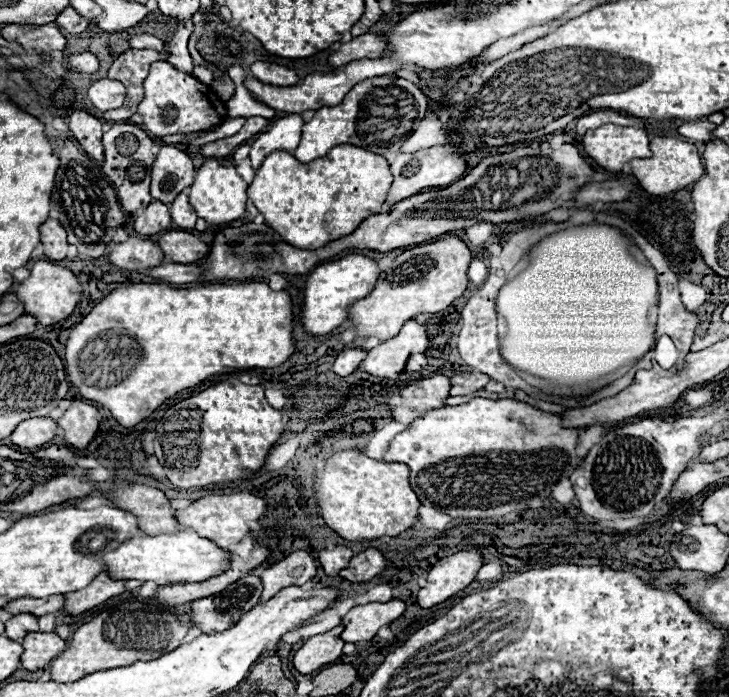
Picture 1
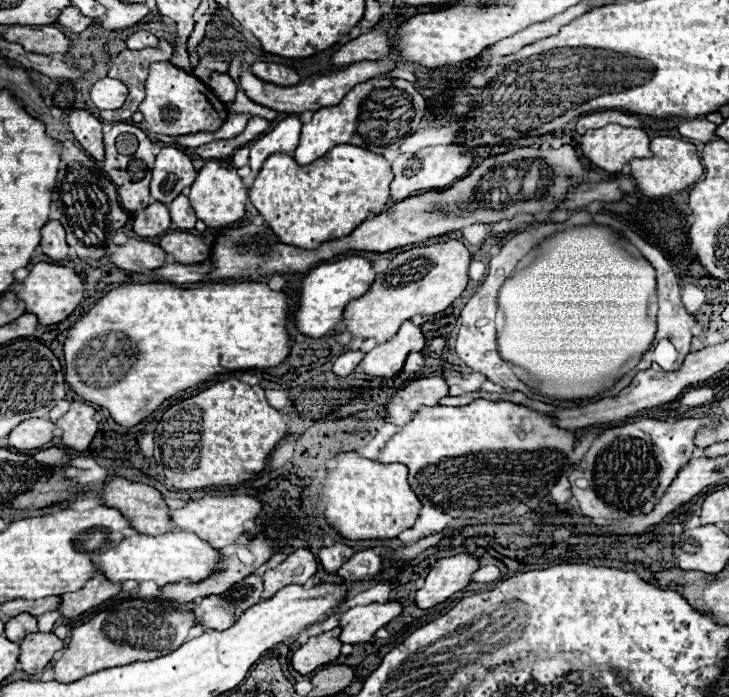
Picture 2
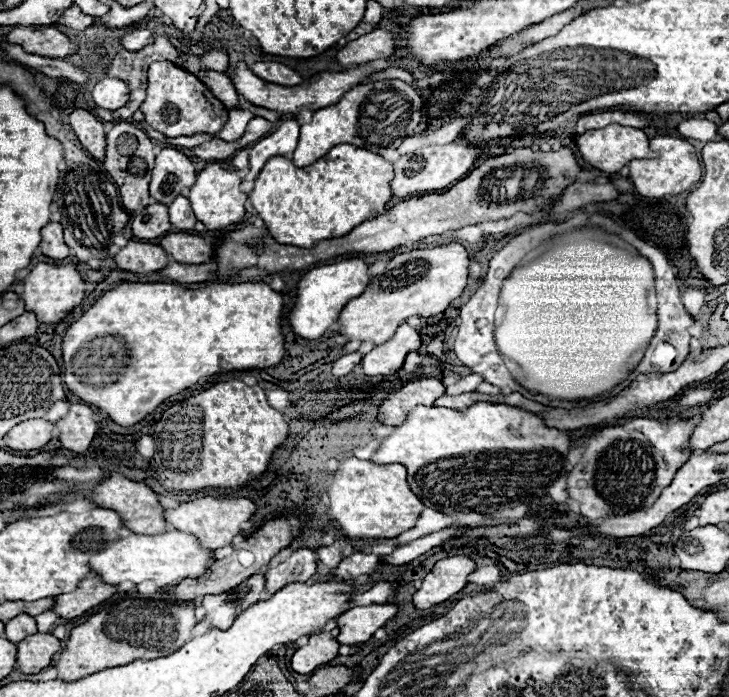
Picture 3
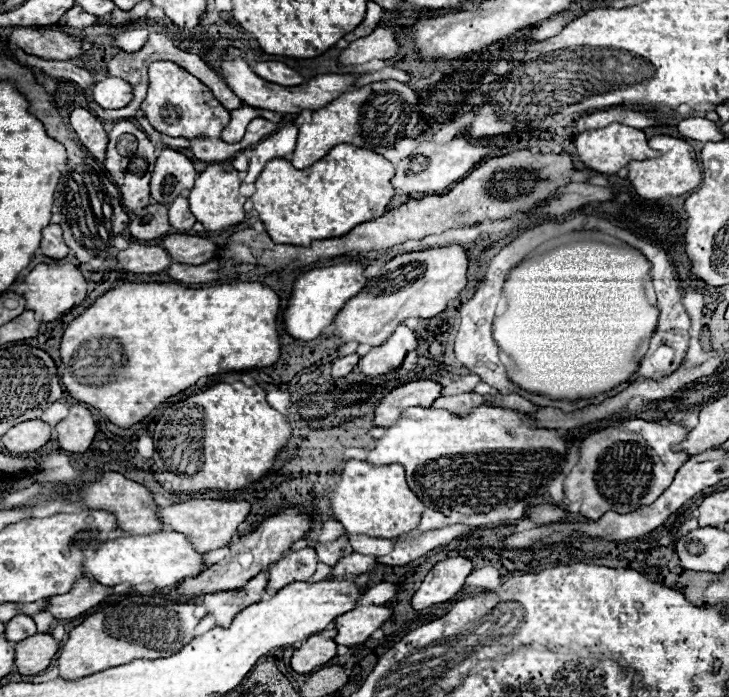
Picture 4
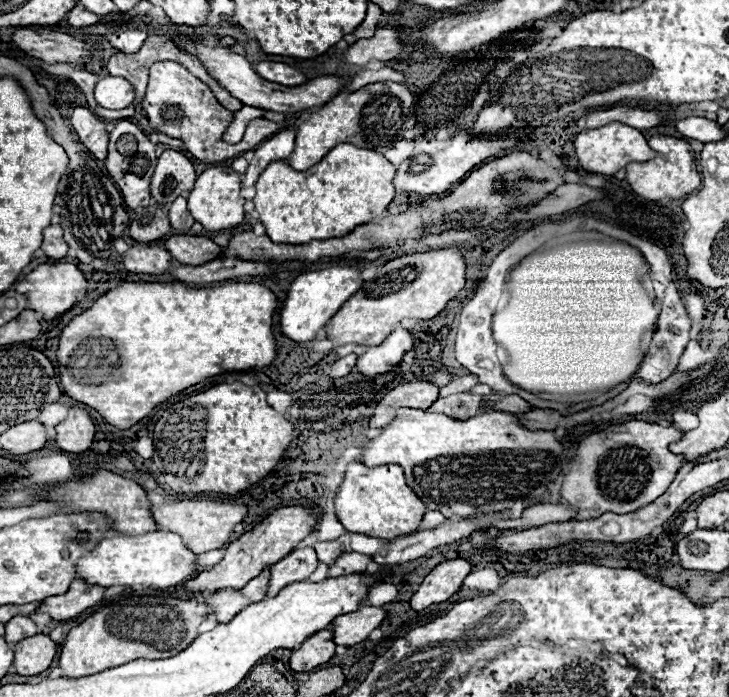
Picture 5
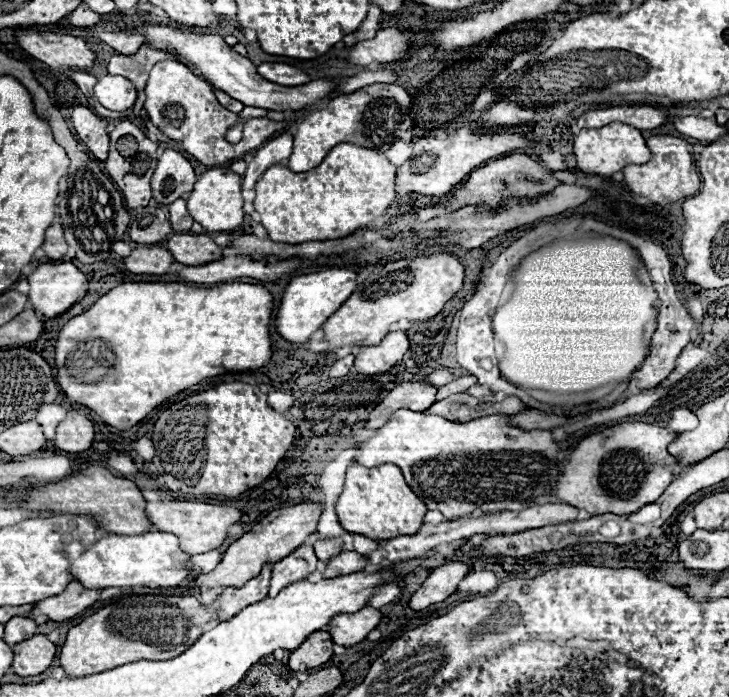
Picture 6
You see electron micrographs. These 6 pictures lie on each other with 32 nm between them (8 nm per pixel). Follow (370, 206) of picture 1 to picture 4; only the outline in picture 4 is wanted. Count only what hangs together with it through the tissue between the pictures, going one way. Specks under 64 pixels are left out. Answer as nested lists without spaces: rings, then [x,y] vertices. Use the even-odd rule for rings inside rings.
[[[338,144],[322,160],[304,170],[294,168],[286,158],[270,160],[264,166],[262,174],[258,176],[256,192],[252,194],[250,200],[254,202],[254,208],[274,242],[292,246],[310,246],[314,240],[344,236],[358,224],[382,216],[386,204],[394,196],[394,188],[390,184],[392,178],[394,178],[394,166],[382,154],[352,144]]]

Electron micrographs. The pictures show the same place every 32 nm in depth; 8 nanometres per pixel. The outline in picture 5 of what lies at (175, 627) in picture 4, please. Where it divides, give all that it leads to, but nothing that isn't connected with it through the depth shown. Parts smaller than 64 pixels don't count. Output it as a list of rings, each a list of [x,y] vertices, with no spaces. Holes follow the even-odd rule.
[[[128,596],[100,612],[88,616],[82,624],[68,632],[60,652],[60,670],[64,678],[90,676],[138,658],[168,658],[184,650],[196,636],[206,616],[196,614],[194,598],[160,598],[160,596]]]

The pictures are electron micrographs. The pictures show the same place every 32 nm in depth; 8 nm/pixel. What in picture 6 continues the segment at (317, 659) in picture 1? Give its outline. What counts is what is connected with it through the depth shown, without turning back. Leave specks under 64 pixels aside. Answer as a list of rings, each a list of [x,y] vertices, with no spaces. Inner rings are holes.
[[[318,630],[314,634],[310,634],[302,644],[300,648],[296,648],[292,654],[290,654],[290,662],[288,666],[296,672],[304,672],[304,670],[310,670],[310,668],[316,668],[324,662],[328,662],[332,658],[332,636],[326,632],[326,630]]]

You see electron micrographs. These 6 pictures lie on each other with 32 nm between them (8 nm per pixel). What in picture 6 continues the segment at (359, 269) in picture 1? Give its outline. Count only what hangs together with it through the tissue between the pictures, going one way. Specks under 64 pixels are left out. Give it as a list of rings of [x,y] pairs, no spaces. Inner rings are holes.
[[[336,266],[322,272],[312,272],[292,278],[278,306],[278,314],[276,314],[278,334],[294,344],[308,342],[310,336],[324,324],[324,320],[328,320],[328,316],[332,316],[332,312],[336,312],[336,308],[340,308],[340,304],[344,304],[344,300],[348,300],[348,296],[356,290],[358,286],[356,278],[358,274],[354,270],[336,268]]]

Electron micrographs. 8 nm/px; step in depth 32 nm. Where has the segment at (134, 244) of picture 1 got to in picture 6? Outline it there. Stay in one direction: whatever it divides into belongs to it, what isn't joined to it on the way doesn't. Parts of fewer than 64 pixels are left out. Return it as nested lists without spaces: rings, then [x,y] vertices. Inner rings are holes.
[[[148,244],[148,246],[136,246],[130,256],[124,258],[124,266],[126,270],[134,272],[134,274],[168,274],[170,266],[172,266],[172,254],[156,244]]]

